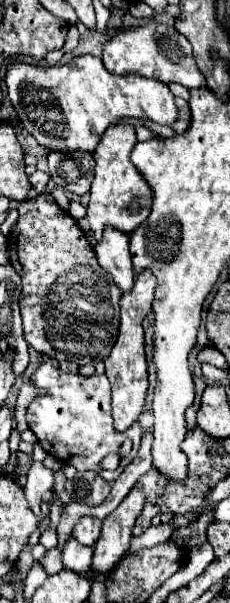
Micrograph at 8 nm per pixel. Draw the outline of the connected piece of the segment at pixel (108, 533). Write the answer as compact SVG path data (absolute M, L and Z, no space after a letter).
M134 485L124 501L102 521L100 539L94 545L92 567L98 573L110 573L120 557L130 549L132 527L146 501L142 485Z

